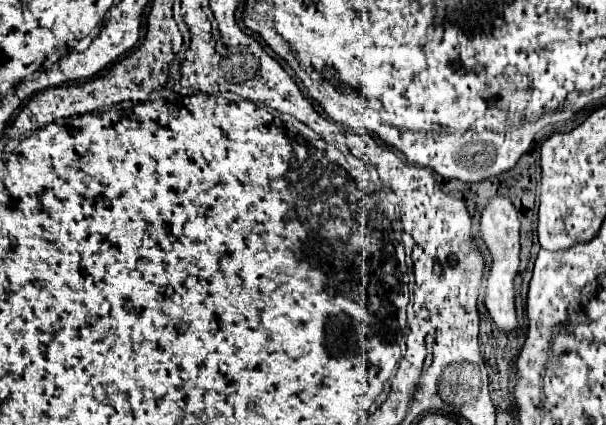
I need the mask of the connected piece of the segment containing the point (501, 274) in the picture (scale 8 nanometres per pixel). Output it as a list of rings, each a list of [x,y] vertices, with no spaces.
[[[497,194],[489,198],[489,202],[481,212],[479,236],[491,258],[489,274],[485,280],[485,308],[493,318],[493,322],[499,326],[499,330],[513,330],[517,328],[513,280],[519,272],[519,218],[507,196]]]

